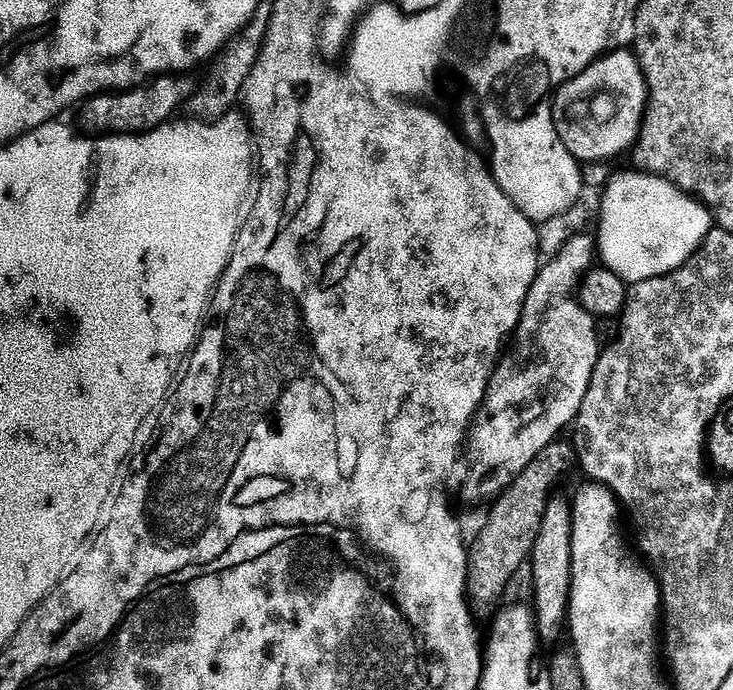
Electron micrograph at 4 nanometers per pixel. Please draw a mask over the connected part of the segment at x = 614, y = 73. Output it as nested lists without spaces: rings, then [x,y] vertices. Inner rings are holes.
[[[613,50],[593,62],[582,74],[565,82],[556,110],[562,142],[566,150],[585,165],[600,161],[612,162],[615,156],[633,151],[634,145],[640,138],[640,127],[644,125],[644,110],[647,106],[648,83],[644,81],[644,72],[640,69],[640,61],[637,60],[635,51]]]

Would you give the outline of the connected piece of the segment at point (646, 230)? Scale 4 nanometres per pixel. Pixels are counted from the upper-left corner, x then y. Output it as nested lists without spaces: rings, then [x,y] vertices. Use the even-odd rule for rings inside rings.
[[[616,172],[603,189],[598,217],[598,256],[625,284],[669,276],[697,255],[712,232],[714,217],[705,204],[676,184],[651,172]],[[604,259],[604,260],[603,260]]]

